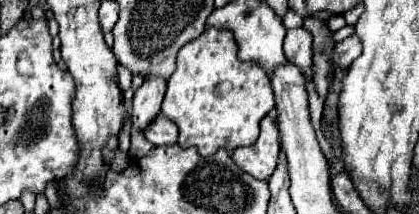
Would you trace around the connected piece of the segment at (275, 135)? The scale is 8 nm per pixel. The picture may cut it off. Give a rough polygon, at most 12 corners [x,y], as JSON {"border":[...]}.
{"border":[[261,119],[259,139],[237,147],[231,157],[255,179],[269,179],[277,167],[279,131]]}

